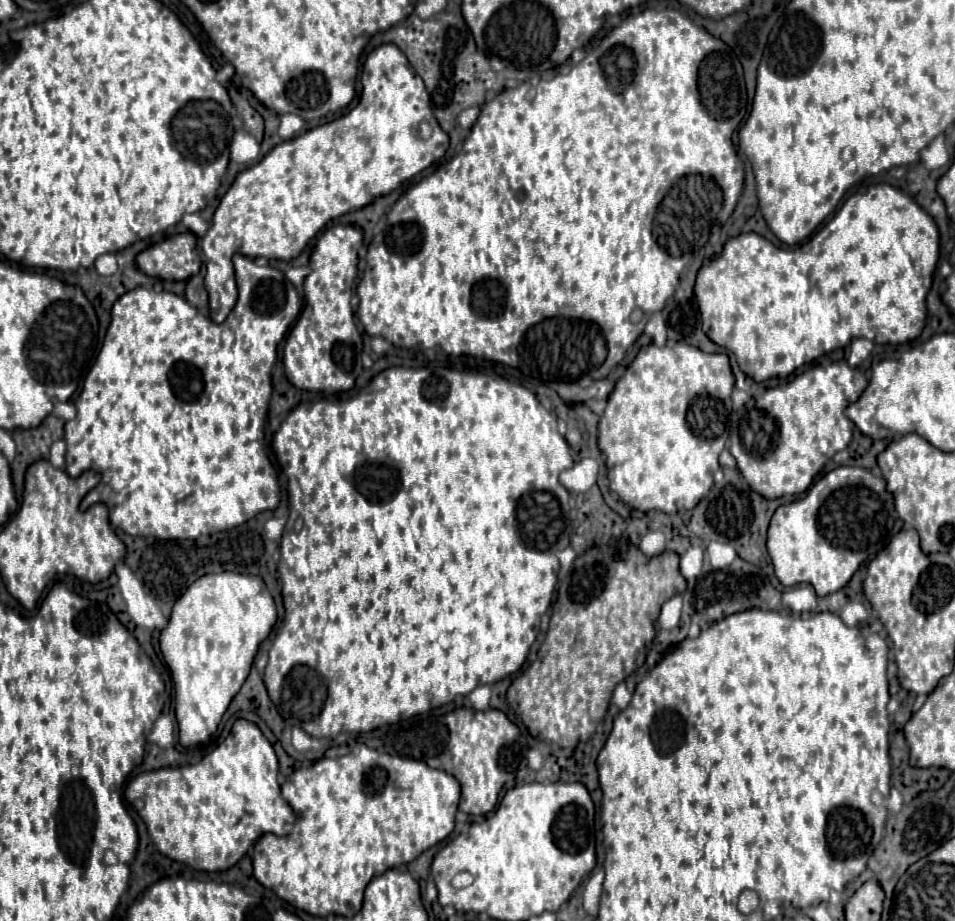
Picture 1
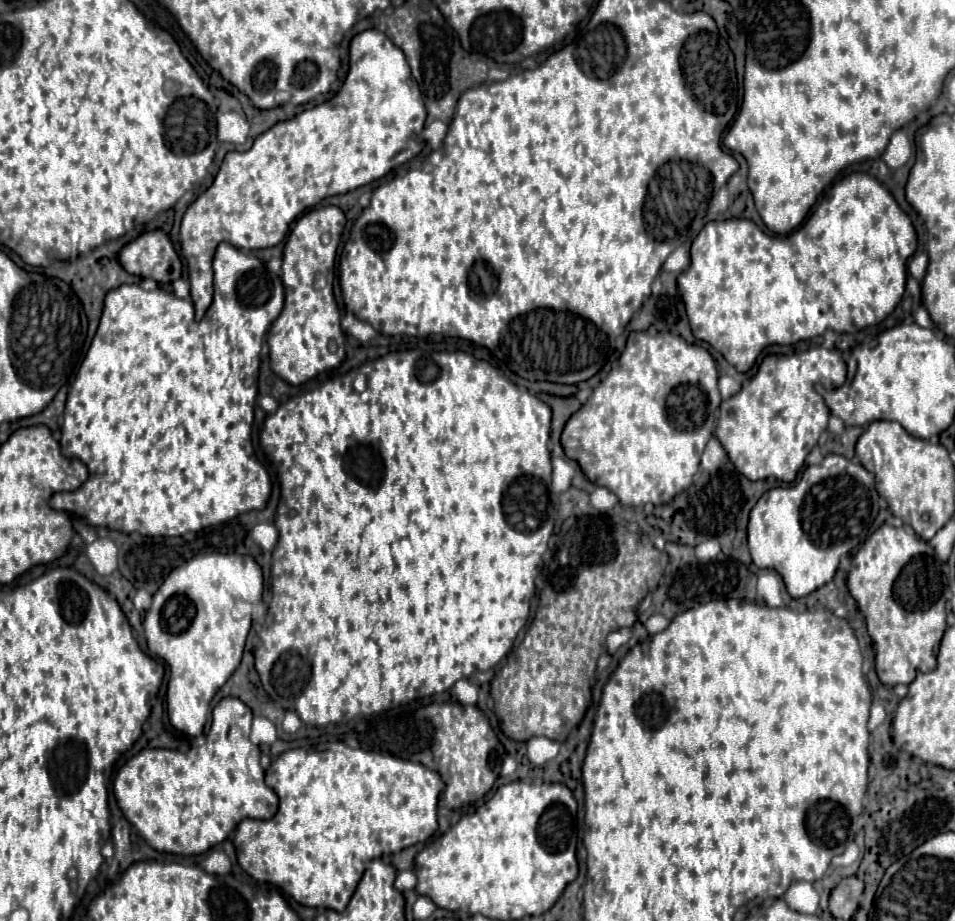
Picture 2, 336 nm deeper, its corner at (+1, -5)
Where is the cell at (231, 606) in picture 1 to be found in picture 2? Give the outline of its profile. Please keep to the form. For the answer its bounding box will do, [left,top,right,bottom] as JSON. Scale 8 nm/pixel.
[144,555,264,737]

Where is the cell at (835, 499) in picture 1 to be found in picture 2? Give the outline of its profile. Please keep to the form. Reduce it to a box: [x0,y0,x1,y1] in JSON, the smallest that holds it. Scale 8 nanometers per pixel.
[748,455,878,597]

